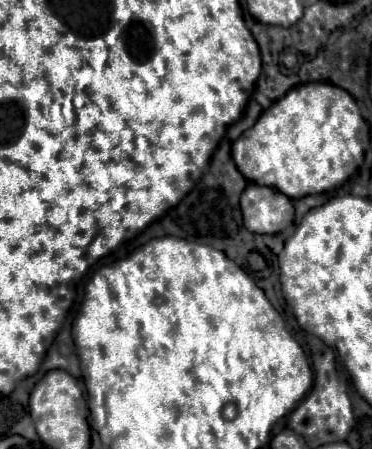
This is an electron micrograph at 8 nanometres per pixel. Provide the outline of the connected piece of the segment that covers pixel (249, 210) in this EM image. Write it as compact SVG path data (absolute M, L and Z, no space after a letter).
M249 184L241 194L241 212L245 228L255 234L277 234L295 218L291 198L257 184Z

